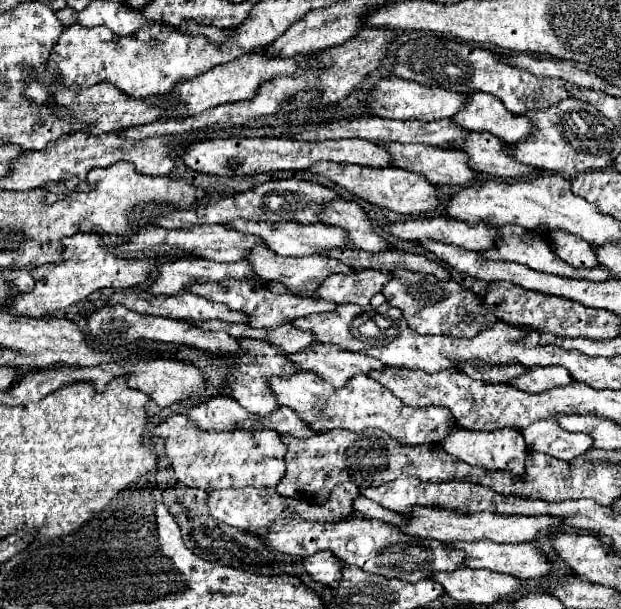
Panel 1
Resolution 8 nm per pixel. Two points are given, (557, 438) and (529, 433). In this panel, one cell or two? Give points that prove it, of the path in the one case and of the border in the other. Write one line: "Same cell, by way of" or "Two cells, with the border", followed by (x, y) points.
Same cell, by way of (544, 429)

